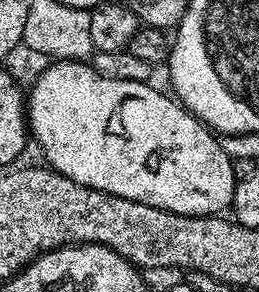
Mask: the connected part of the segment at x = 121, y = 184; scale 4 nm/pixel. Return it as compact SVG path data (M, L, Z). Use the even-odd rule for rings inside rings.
M55 60L38 78L34 81L34 86L28 89L26 97L26 116L28 118L28 129L38 140L38 145L42 148L42 153L46 156L45 164L49 168L56 170L60 175L72 179L89 189L99 189L105 193L111 193L124 199L132 199L136 203L144 203L148 207L156 207L164 211L172 211L180 215L189 217L209 217L221 214L229 210L230 200L234 194L234 162L228 154L222 150L221 140L207 126L203 125L185 105L179 103L173 96L165 97L158 89L153 89L146 81L133 81L132 79L112 79L104 77L94 70L93 64L85 60L80 61L59 61Z

